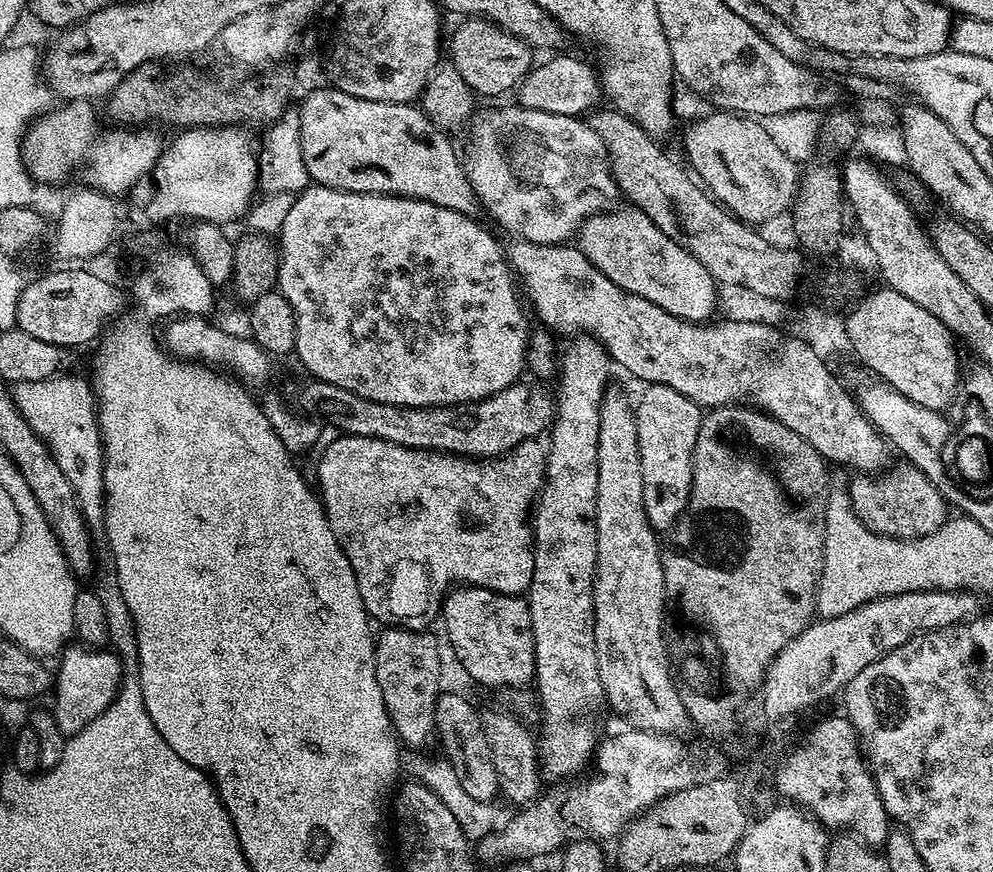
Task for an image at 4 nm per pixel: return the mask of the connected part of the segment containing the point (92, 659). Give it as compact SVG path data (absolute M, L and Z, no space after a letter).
M68 646L59 653L60 669L54 672L54 693L56 705L50 708L62 734L66 737L86 730L94 718L105 712L112 697L120 691L120 682L124 679L124 662L115 651L87 646Z

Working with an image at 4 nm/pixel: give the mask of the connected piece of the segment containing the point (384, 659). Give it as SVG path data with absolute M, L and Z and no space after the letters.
M388 626L384 633L375 637L376 641L376 673L378 674L378 686L382 686L382 698L386 702L386 710L388 711L388 717L392 719L392 726L396 730L396 735L405 745L409 744L410 747L416 748L412 750L424 750L432 738L437 735L436 731L436 703L440 697L442 691L442 685L440 685L440 644L431 636L428 632L415 632L415 627L412 626Z

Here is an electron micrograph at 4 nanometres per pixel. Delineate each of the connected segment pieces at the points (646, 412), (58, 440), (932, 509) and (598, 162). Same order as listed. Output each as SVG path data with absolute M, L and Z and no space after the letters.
M650 384L643 389L640 401L637 399L634 404L636 414L636 429L638 430L638 446L642 454L642 498L646 518L650 526L655 528L657 533L664 534L669 531L683 514L691 494L692 484L692 459L694 458L695 442L698 441L702 409L686 394L680 394L665 384Z
M57 374L36 382L22 382L11 389L12 401L18 410L24 413L26 422L46 442L46 446L61 467L62 474L69 479L74 488L76 501L83 512L90 528L99 529L104 523L104 455L101 442L100 424L96 420L96 397L91 383L80 376L64 376Z
M909 462L889 467L879 474L853 475L852 486L846 490L854 514L870 530L899 540L913 540L934 534L949 519L950 505L930 478Z
M515 107L488 108L473 115L470 121L472 145L463 161L470 186L474 186L481 209L489 212L506 231L512 232L508 234L513 237L539 244L571 241L584 221L598 212L609 211L617 203L618 187L608 162L608 147L593 130L591 123L579 116Z

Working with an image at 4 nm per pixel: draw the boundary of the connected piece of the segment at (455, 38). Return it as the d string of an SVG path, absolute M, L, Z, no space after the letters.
M482 16L461 19L461 24L452 32L451 64L466 78L473 93L480 96L500 96L517 87L527 72L534 67L534 49L522 38L500 28L492 20Z

